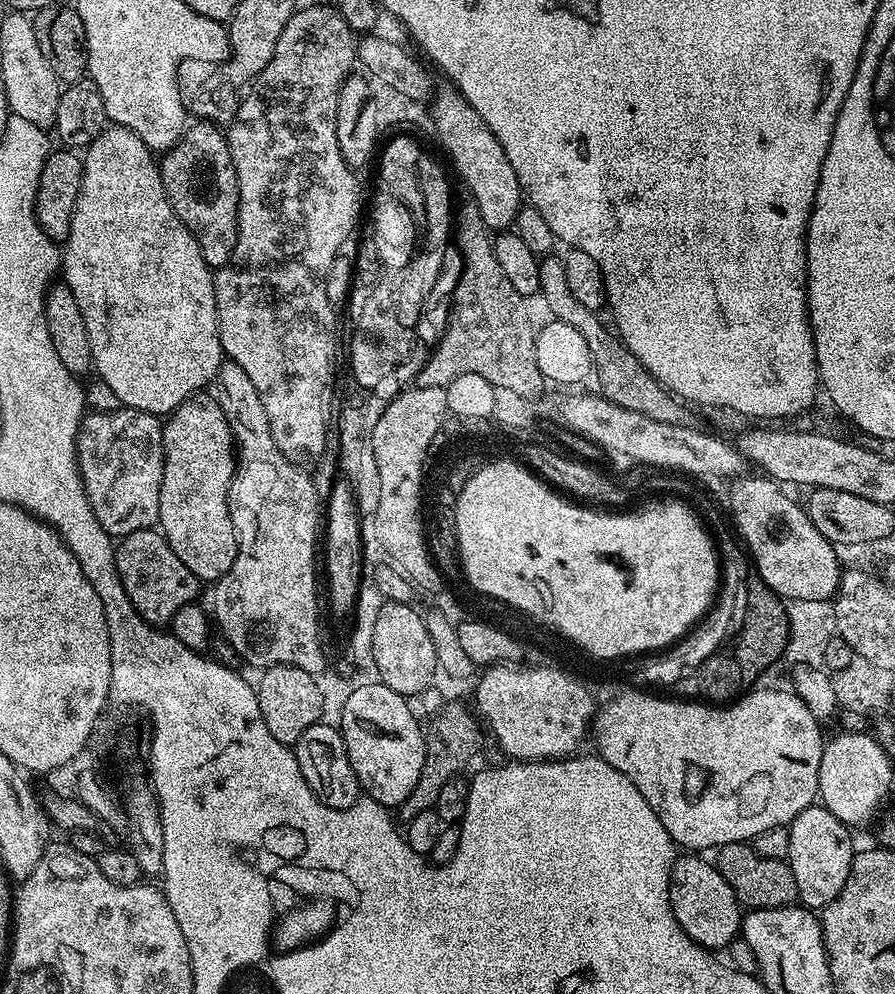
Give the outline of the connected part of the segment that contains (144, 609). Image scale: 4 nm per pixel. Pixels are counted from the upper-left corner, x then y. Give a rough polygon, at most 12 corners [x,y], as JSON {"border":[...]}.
{"border":[[156,528],[119,537],[116,569],[148,624],[171,625],[202,581]]}

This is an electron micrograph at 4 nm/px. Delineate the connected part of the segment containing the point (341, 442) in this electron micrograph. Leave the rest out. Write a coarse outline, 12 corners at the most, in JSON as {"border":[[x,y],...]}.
{"border":[[349,383],[338,406],[340,466],[361,517],[380,497],[371,434],[385,401]]}

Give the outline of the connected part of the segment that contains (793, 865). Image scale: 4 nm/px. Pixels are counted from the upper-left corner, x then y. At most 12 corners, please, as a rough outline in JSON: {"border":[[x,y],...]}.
{"border":[[823,806],[787,825],[799,903],[823,910],[846,886],[853,833]]}

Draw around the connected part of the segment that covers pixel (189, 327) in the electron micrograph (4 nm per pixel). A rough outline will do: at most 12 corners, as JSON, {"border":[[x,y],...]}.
{"border":[[83,149],[62,244],[103,387],[163,417],[226,357],[152,149]]}

